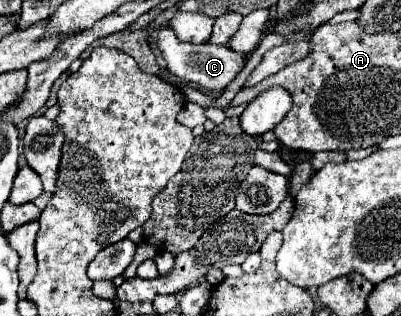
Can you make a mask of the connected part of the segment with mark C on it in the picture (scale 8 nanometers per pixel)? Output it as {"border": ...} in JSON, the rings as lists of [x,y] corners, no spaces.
{"border":[[[161,29],[157,43],[167,61],[167,69],[173,75],[177,75],[179,79],[183,79],[187,83],[195,83],[195,85],[199,85],[199,89],[211,91],[211,93],[223,93],[247,63],[247,55],[235,53],[229,47],[217,47],[211,43],[203,43],[203,45],[183,43],[175,37],[175,33],[171,29]]]}

